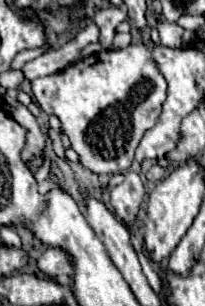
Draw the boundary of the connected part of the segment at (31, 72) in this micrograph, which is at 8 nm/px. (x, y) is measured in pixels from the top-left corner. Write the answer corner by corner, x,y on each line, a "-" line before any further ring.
88,25
84,31
78,33
78,37
70,43
66,43
62,49
58,51
48,51
44,55
40,55
38,59
34,61
28,61
24,67
22,67
22,73
28,81
36,79
36,77
42,77
42,75
52,75
60,69
64,69
68,63
72,63
80,51
88,45
88,43
96,43
99,40
99,29
96,25

